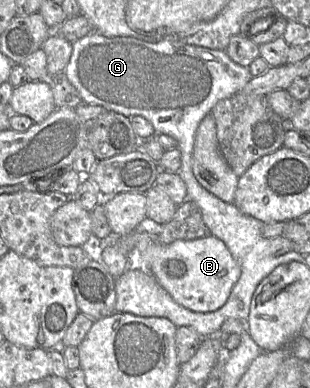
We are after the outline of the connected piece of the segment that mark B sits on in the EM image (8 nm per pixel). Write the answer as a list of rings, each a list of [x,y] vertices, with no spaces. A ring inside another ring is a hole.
[[[146,219],[134,231],[136,231],[135,250],[128,254],[134,267],[129,268],[148,270],[176,303],[191,311],[213,312],[226,303],[232,288],[240,278],[241,269],[223,241],[209,234],[199,239],[175,240],[170,244],[163,245],[156,240],[154,231],[149,228]]]

